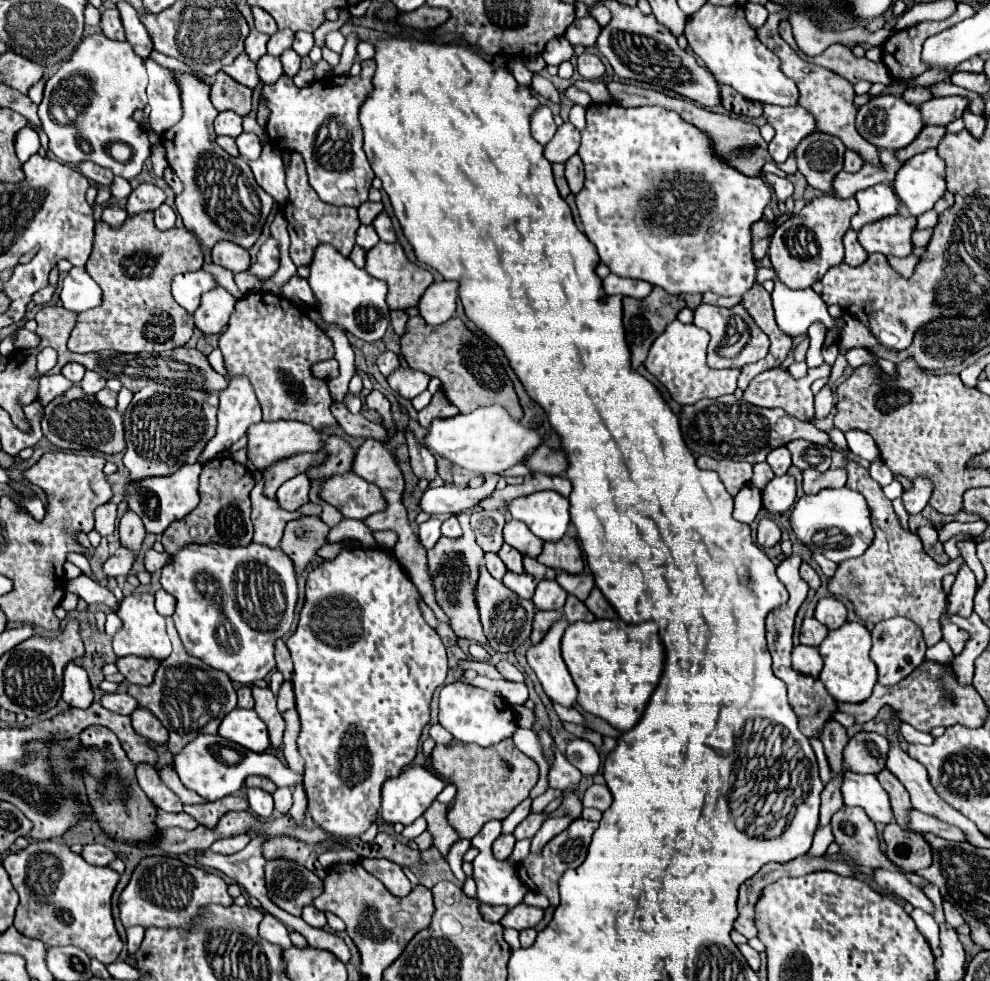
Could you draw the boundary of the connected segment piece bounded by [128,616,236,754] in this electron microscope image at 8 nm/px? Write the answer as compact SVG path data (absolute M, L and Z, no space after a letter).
M166 616L166 628L174 646L172 654L160 662L160 668L156 670L152 684L148 686L130 684L128 694L136 698L140 706L148 708L156 718L160 718L160 722L166 726L166 730L170 732L168 750L172 754L172 744L182 748L200 734L216 734L220 720L232 708L236 708L236 690L232 686L232 680L222 670L206 666L202 660L192 658L184 650L170 616Z

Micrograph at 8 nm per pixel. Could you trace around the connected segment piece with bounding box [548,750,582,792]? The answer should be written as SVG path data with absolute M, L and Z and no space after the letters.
M556 750L556 760L554 760L550 774L548 774L550 786L564 792L572 786L578 786L580 778L582 778L580 772L576 768L572 768L572 764L568 764L568 760L564 760L564 754L560 750Z

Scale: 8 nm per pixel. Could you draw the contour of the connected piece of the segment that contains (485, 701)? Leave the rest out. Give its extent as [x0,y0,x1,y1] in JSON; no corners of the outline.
[438,682,516,746]

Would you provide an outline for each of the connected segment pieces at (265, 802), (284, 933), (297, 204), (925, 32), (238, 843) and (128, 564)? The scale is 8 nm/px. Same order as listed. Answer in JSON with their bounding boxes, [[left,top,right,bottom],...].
[[248,788,274,820],[258,916,292,948],[286,154,360,266],[882,2,972,80],[210,834,251,855],[102,546,134,578]]

